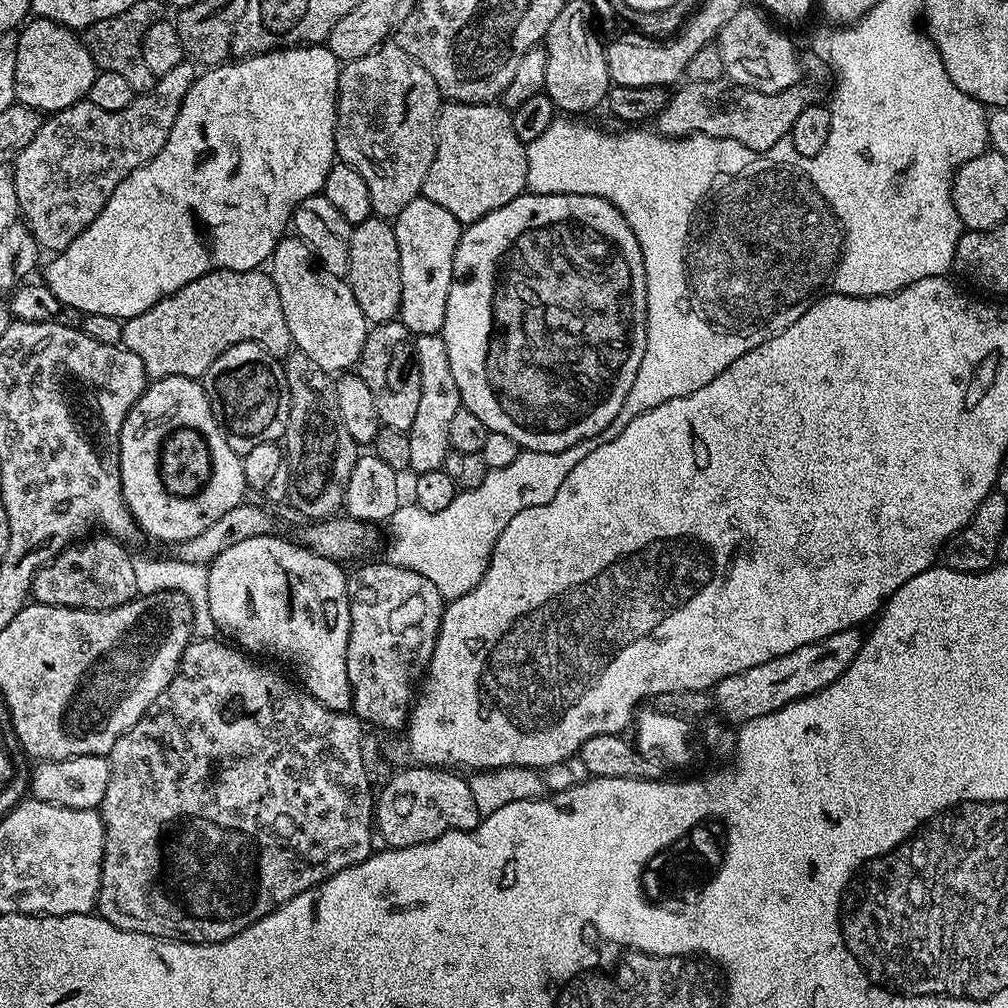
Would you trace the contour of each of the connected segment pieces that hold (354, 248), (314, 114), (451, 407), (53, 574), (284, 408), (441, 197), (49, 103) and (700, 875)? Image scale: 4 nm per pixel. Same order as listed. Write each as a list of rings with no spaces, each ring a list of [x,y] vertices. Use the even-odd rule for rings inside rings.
[[[375,214],[355,225],[350,234],[350,270],[347,282],[369,325],[384,324],[400,314],[402,270],[398,270],[398,238],[395,227]]]
[[[305,44],[294,48],[281,48],[274,52],[263,52],[260,56],[237,59],[209,67],[197,75],[194,86],[182,98],[182,106],[178,110],[178,118],[174,118],[174,126],[170,129],[170,138],[166,138],[166,146],[150,158],[138,170],[134,170],[110,194],[102,214],[70,242],[70,246],[55,253],[48,264],[48,273],[42,276],[50,294],[58,298],[65,309],[77,308],[80,314],[110,315],[121,322],[134,318],[150,306],[154,306],[162,298],[182,290],[194,278],[202,278],[207,272],[216,272],[220,268],[235,272],[250,272],[267,265],[278,242],[284,239],[290,228],[294,210],[306,198],[323,193],[324,183],[330,174],[333,164],[337,163],[336,155],[336,95],[340,81],[341,61],[324,44]]]
[[[443,335],[416,336],[414,347],[422,395],[418,398],[414,426],[410,426],[407,432],[410,438],[408,468],[414,470],[413,473],[419,474],[443,468],[450,451],[450,422],[462,405],[458,382],[454,382],[454,370],[450,370],[450,358],[446,354]]]
[[[92,534],[43,564],[32,579],[31,599],[46,606],[110,610],[135,600],[134,566],[125,545],[107,534]],[[100,535],[100,536],[96,536]]]
[[[238,342],[238,346],[230,346],[206,370],[202,378],[204,393],[210,402],[210,410],[226,438],[230,442],[230,450],[241,454],[254,450],[254,446],[262,446],[262,442],[277,443],[286,430],[286,422],[290,418],[290,390],[286,386],[284,365],[277,357],[271,356],[261,344],[254,342]]]
[[[448,102],[436,118],[436,161],[426,174],[423,196],[438,202],[462,226],[506,206],[528,187],[528,150],[514,134],[512,113],[496,102]]]
[[[32,18],[16,37],[16,98],[41,114],[61,112],[85,99],[98,71],[83,39],[73,29],[53,20]]]
[[[698,814],[698,818],[692,820],[692,824],[688,824],[680,836],[672,836],[668,844],[660,844],[660,848],[655,848],[652,856],[646,857],[644,864],[640,864],[640,872],[636,872],[636,892],[640,892],[644,908],[656,908],[659,912],[692,912],[692,908],[704,900],[704,892],[708,892],[708,888],[720,880],[724,864],[728,864],[728,843],[731,841],[732,832],[728,832],[728,820],[724,820],[723,814]]]

